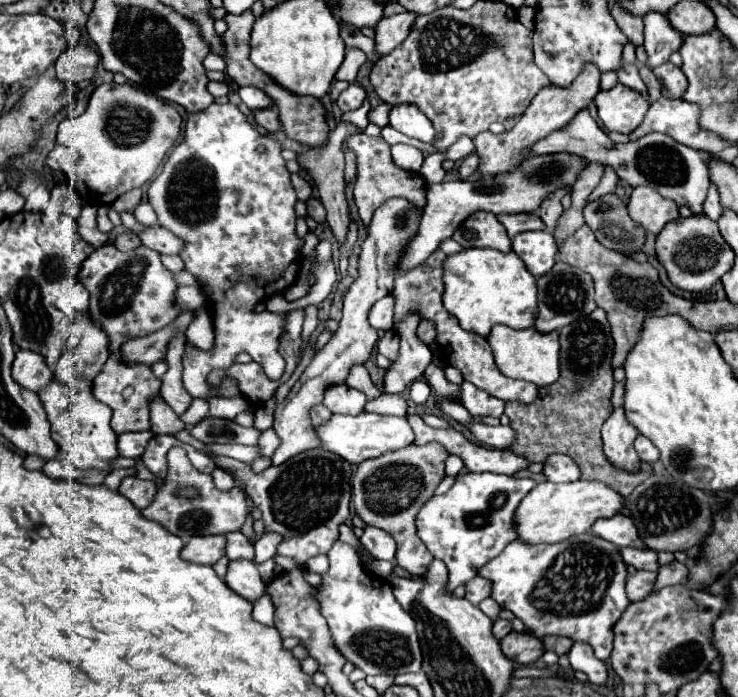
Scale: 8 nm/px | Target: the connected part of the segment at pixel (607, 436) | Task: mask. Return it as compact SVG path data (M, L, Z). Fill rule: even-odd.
M624 409L612 411L602 427L602 441L604 441L604 455L606 459L628 473L640 471L640 459L632 447L638 431L624 419Z

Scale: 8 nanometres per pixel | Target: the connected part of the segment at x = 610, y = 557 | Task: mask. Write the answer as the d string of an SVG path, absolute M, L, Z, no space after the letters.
M592 533L574 535L562 543L554 545L526 545L520 541L512 541L496 559L486 563L480 577L492 583L492 599L502 607L520 617L526 629L532 631L564 631L572 641L588 643L594 649L594 655L600 661L606 661L612 653L614 633L612 627L620 619L620 615L630 605L624 583L626 583L626 565L618 553L618 547L612 543L594 537Z

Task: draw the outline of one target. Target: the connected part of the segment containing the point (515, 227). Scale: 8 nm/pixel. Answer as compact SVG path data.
M514 213L514 215L498 215L498 221L506 227L508 237L516 237L524 231L540 231L546 229L544 221L536 213Z

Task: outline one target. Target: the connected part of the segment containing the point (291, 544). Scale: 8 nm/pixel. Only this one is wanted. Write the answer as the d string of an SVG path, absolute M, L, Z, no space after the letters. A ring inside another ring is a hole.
M310 449L304 451L292 459L288 459L286 463L278 465L278 467L268 467L266 471L262 471L260 475L252 473L248 463L230 459L230 457L216 457L214 463L220 469L230 471L238 481L242 481L246 485L248 495L252 497L254 505L262 511L262 521L264 521L264 531L266 533L278 533L282 535L282 543L278 545L278 555L290 555L298 561L298 567L304 569L306 561L314 555L320 553L328 553L330 547L334 545L334 541L338 539L338 527L348 519L350 515L350 475L352 475L352 467L350 463L346 463L346 459L342 459L340 455L334 455L326 449Z

